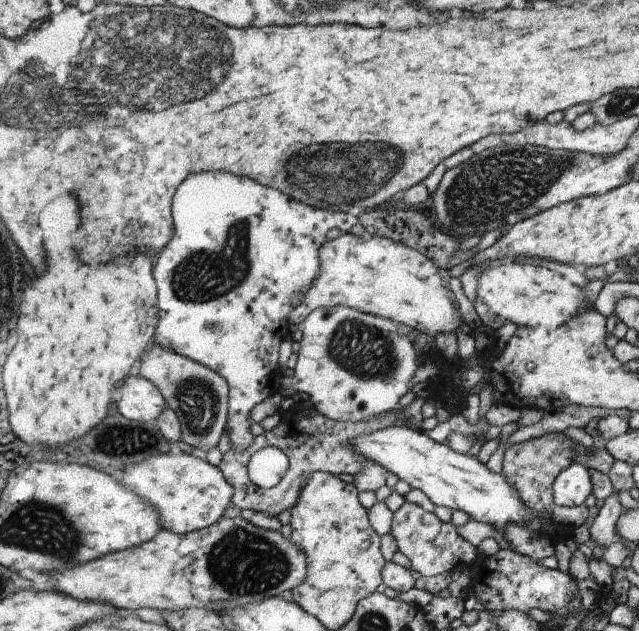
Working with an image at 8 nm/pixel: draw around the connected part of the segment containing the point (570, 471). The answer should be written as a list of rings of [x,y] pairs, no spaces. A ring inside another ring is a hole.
[[[570,463],[552,481],[552,506],[572,507],[584,503],[591,492],[590,473],[580,463]]]

